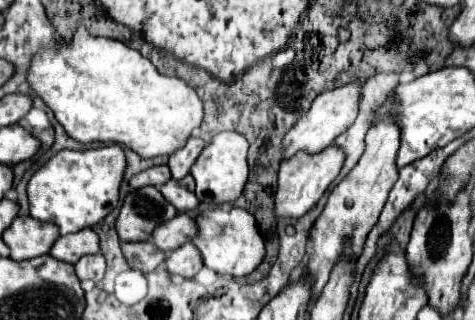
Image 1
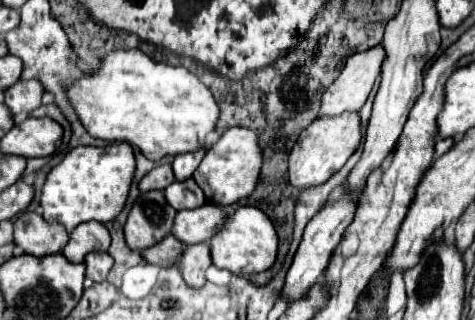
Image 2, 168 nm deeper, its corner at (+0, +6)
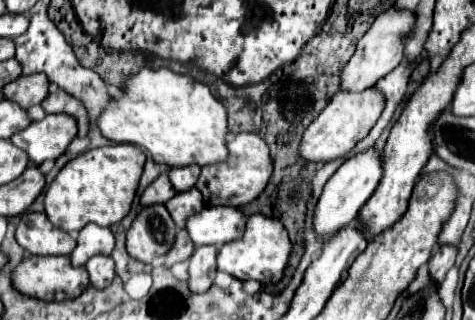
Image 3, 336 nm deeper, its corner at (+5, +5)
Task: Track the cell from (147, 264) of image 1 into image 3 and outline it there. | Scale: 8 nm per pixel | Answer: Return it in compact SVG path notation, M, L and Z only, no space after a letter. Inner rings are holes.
M180 229L178 235L176 235L176 243L174 243L172 251L164 257L164 265L166 265L166 267L172 267L172 265L178 263L178 261L190 259L190 255L192 255L194 249L196 249L196 247L194 247L194 243L192 243L188 231L186 231L186 229Z

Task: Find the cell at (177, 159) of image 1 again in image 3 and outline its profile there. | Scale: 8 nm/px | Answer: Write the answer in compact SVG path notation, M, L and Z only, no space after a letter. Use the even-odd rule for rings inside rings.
M196 165L174 167L174 169L170 169L170 173L168 173L168 177L170 177L170 181L172 181L172 185L174 185L174 189L176 189L178 193L192 189L194 183L196 183L196 179L198 179L198 175L200 175L200 167L196 167Z

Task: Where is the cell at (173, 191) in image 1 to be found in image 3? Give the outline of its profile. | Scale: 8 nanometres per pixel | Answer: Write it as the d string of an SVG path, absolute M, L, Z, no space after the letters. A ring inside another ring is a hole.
M190 189L190 191L174 195L166 203L166 209L170 211L176 227L182 229L186 225L188 217L192 217L192 215L196 215L196 213L200 213L204 209L204 201L202 201L202 195L200 195L198 189Z

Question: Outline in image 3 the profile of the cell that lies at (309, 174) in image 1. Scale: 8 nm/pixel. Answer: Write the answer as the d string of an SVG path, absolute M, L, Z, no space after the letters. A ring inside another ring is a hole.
M370 87L366 91L338 91L330 103L326 105L326 109L310 123L310 127L306 129L302 143L300 143L300 155L308 161L332 161L336 157L342 157L346 153L350 153L350 149L368 135L368 131L374 127L374 123L378 121L378 117L382 115L386 105L384 95L376 89Z

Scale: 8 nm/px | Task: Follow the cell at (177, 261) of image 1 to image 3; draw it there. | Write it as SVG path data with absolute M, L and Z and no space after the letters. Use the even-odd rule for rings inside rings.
M212 245L198 247L190 257L190 289L194 293L204 293L212 287L216 277L216 253L218 249Z

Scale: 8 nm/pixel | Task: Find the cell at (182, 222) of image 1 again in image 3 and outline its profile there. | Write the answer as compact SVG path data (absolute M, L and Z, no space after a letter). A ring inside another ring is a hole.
M204 207L186 223L190 239L200 245L224 245L244 235L246 215L236 207Z

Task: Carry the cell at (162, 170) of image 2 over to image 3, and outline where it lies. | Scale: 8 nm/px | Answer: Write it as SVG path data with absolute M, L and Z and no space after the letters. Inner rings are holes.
M162 173L152 185L146 187L146 191L142 193L140 197L140 203L144 207L148 205L158 205L158 203L168 203L168 199L172 199L176 195L176 189L172 187L170 179L168 179L168 173Z

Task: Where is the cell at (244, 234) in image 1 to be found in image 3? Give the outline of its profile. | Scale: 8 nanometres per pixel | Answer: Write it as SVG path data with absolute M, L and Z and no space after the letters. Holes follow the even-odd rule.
M250 215L246 221L244 237L226 243L218 251L218 271L230 273L240 281L256 279L260 283L278 283L284 277L290 253L292 253L292 241L288 237L288 231L278 219L264 215Z

